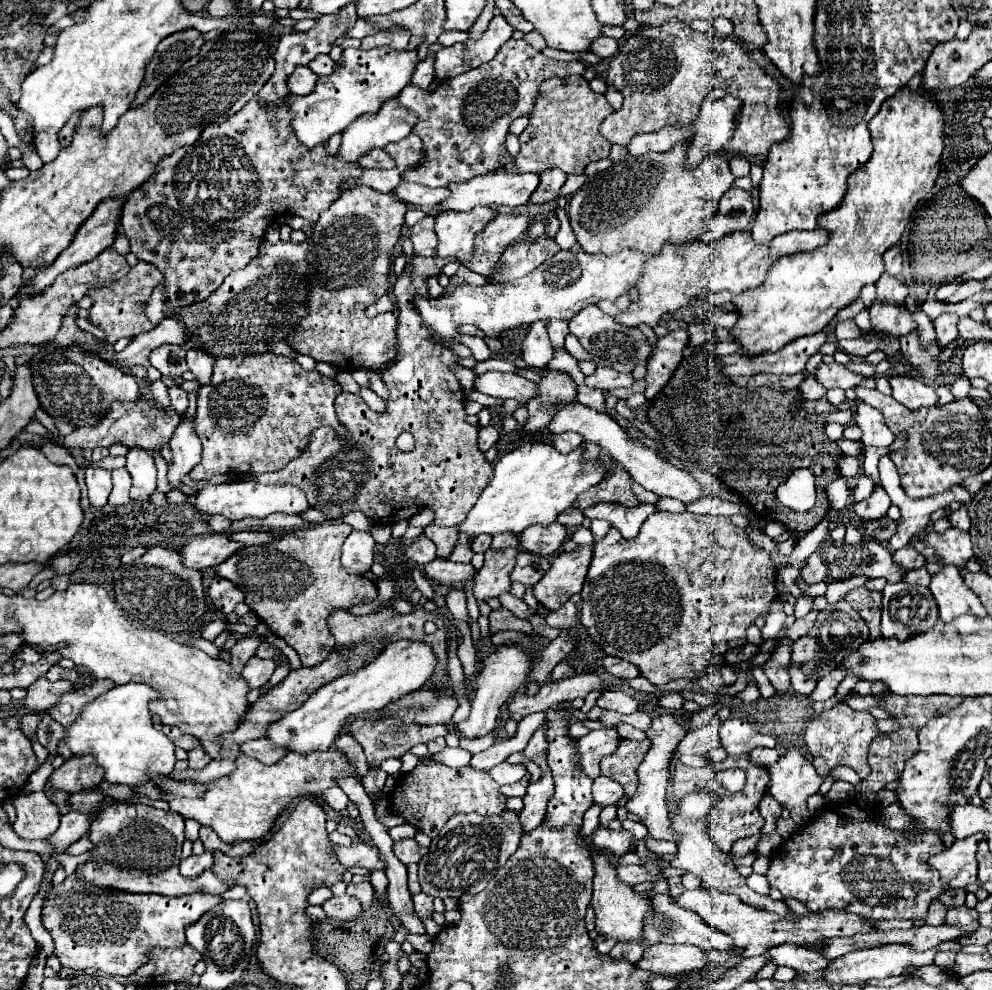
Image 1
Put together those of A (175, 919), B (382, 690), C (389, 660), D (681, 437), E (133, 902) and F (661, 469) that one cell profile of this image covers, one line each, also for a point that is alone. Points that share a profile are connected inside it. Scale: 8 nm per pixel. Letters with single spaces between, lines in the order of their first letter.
A E
B C
D
F

